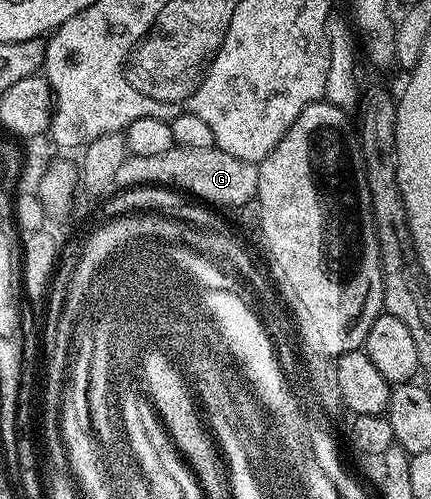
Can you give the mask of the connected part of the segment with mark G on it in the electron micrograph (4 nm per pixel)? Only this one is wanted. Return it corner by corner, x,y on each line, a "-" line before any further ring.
172,145
167,151
155,155
129,153
116,168
111,181
117,184
118,190
138,185
172,187
198,202
227,211
225,209
241,209
244,205
254,204
259,173
260,168
254,162
235,159
235,155
227,155
227,151
216,147

